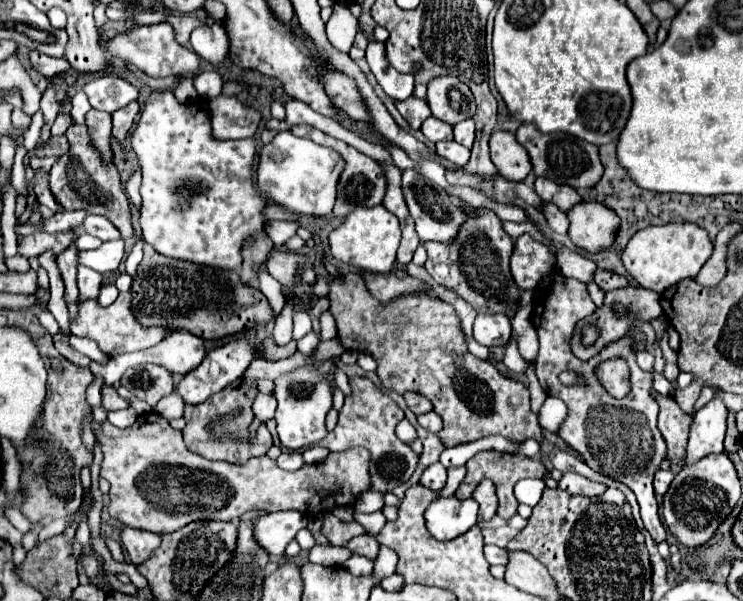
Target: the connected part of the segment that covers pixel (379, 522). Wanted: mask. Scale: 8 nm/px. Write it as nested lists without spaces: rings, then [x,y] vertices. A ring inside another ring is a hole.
[[[382,509],[371,514],[355,511],[354,520],[360,523],[368,534],[375,537],[387,522]]]

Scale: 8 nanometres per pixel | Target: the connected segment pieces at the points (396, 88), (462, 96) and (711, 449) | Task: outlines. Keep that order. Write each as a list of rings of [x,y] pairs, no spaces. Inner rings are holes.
[[[359,22],[359,30],[365,32],[369,38],[367,62],[369,62],[371,72],[375,74],[377,82],[385,90],[385,94],[391,96],[393,100],[409,98],[413,94],[413,74],[399,74],[397,70],[393,70],[389,66],[389,62],[385,62],[385,48],[379,40],[375,40],[371,26]]]
[[[455,76],[433,78],[427,86],[427,104],[435,118],[451,126],[475,114],[473,92]]]
[[[713,398],[693,416],[687,456],[683,464],[697,462],[697,458],[703,458],[707,454],[723,452],[725,430],[727,430],[727,408],[719,398]]]

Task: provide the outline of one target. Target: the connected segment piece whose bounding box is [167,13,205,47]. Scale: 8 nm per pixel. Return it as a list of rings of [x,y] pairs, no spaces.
[[[193,13],[189,15],[172,14],[167,18],[167,22],[170,22],[174,28],[176,41],[185,47],[190,45],[189,39],[191,32],[195,28],[205,25]]]

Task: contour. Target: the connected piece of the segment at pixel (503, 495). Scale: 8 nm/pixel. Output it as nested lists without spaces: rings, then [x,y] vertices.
[[[477,452],[469,462],[467,462],[467,476],[461,482],[461,486],[457,488],[455,496],[459,500],[471,498],[475,486],[481,482],[481,478],[489,478],[495,482],[497,486],[497,498],[499,498],[499,508],[501,508],[501,518],[511,518],[517,512],[517,500],[513,496],[513,486],[521,480],[521,478],[543,478],[547,474],[545,466],[541,460],[533,460],[533,458],[525,458],[525,456],[515,456],[515,454],[505,454],[505,452]]]

